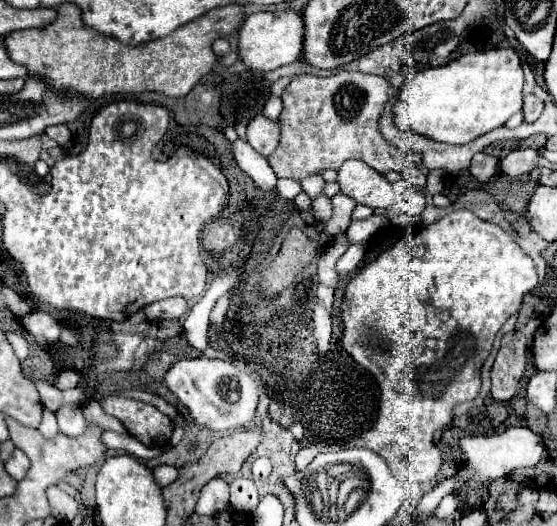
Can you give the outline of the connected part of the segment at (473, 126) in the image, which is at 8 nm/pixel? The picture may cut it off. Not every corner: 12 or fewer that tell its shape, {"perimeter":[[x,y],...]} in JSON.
{"perimeter":[[514,49],[406,81],[400,129],[468,143],[522,111]]}

